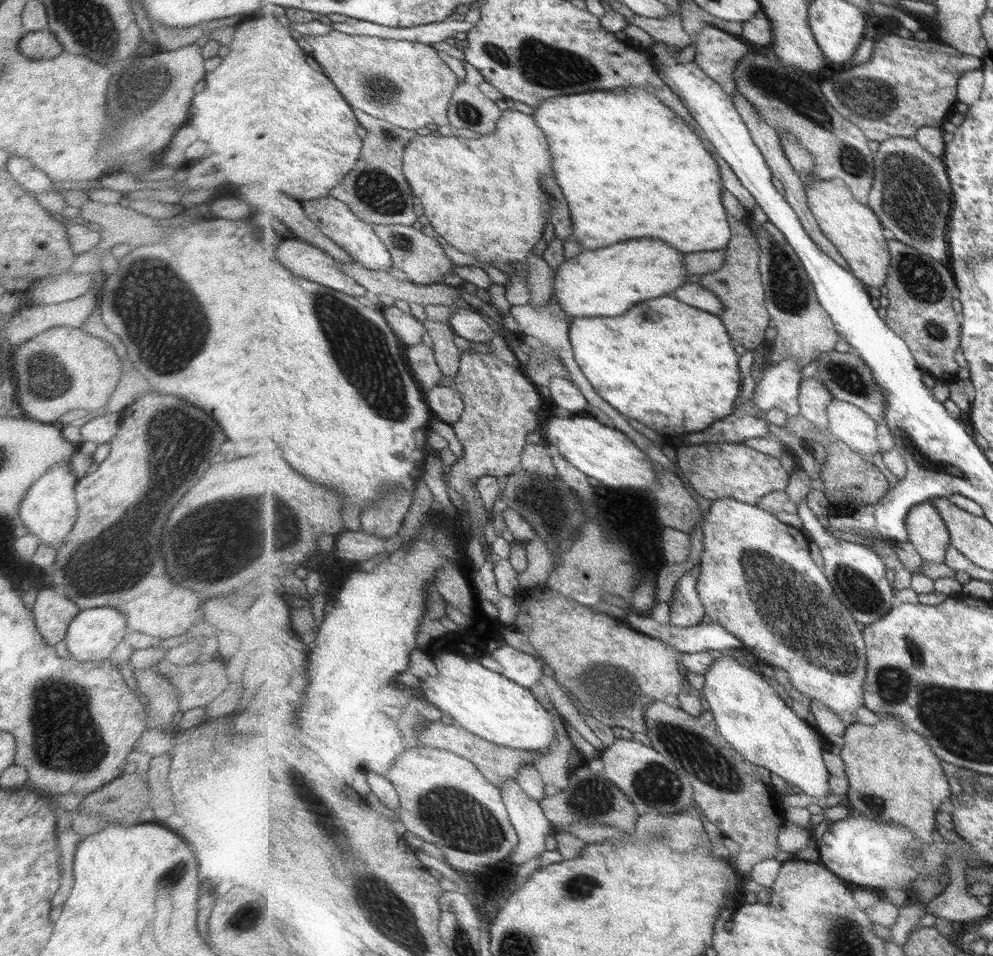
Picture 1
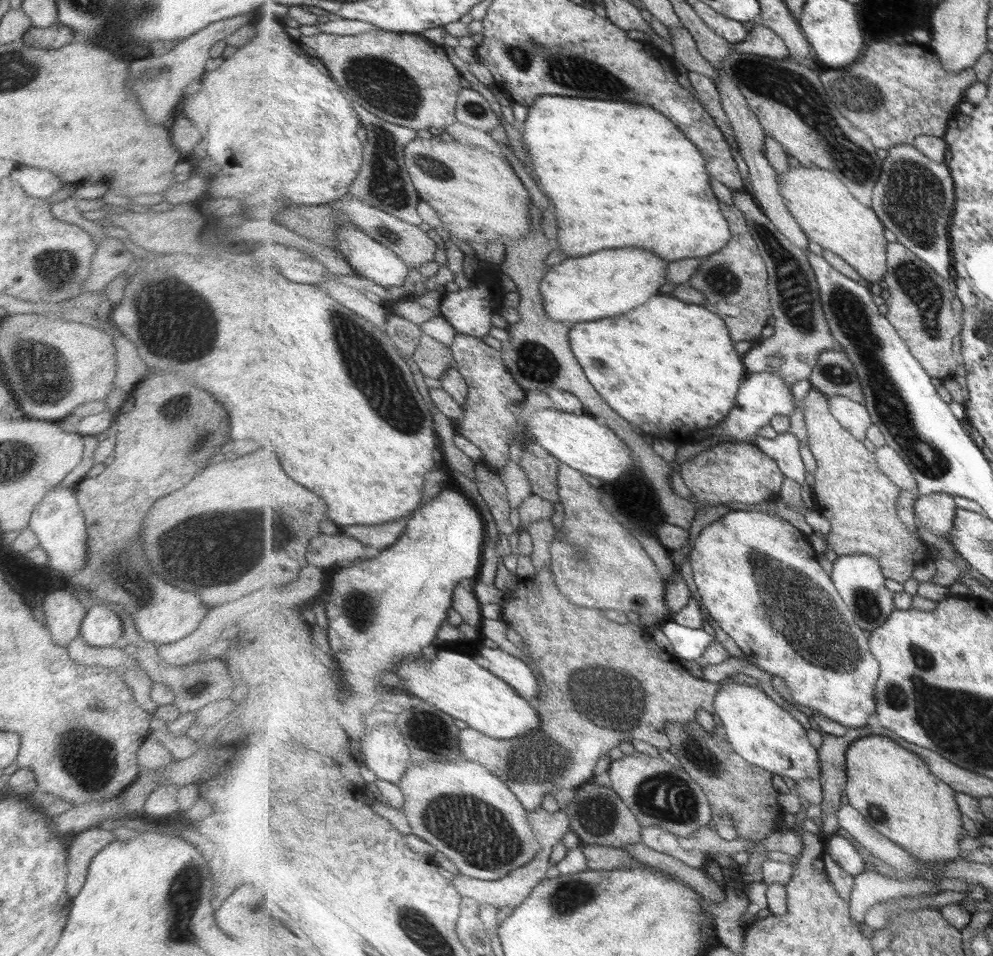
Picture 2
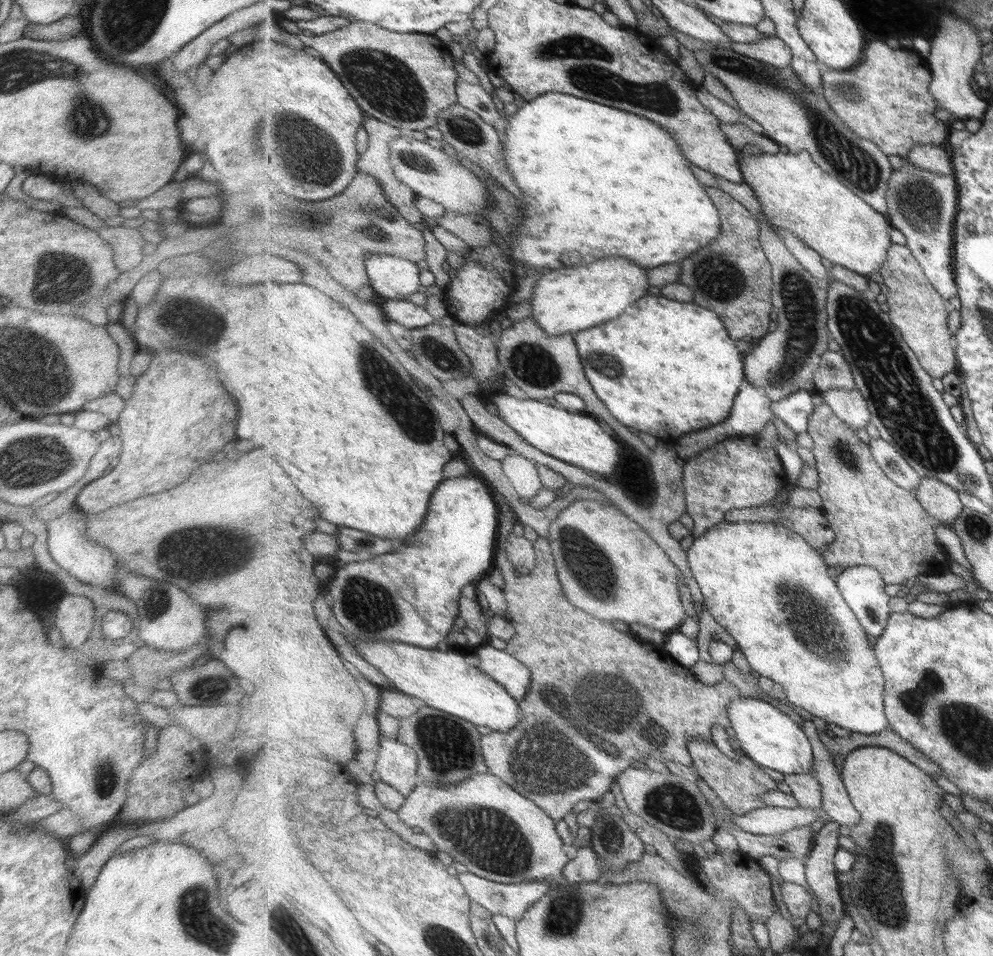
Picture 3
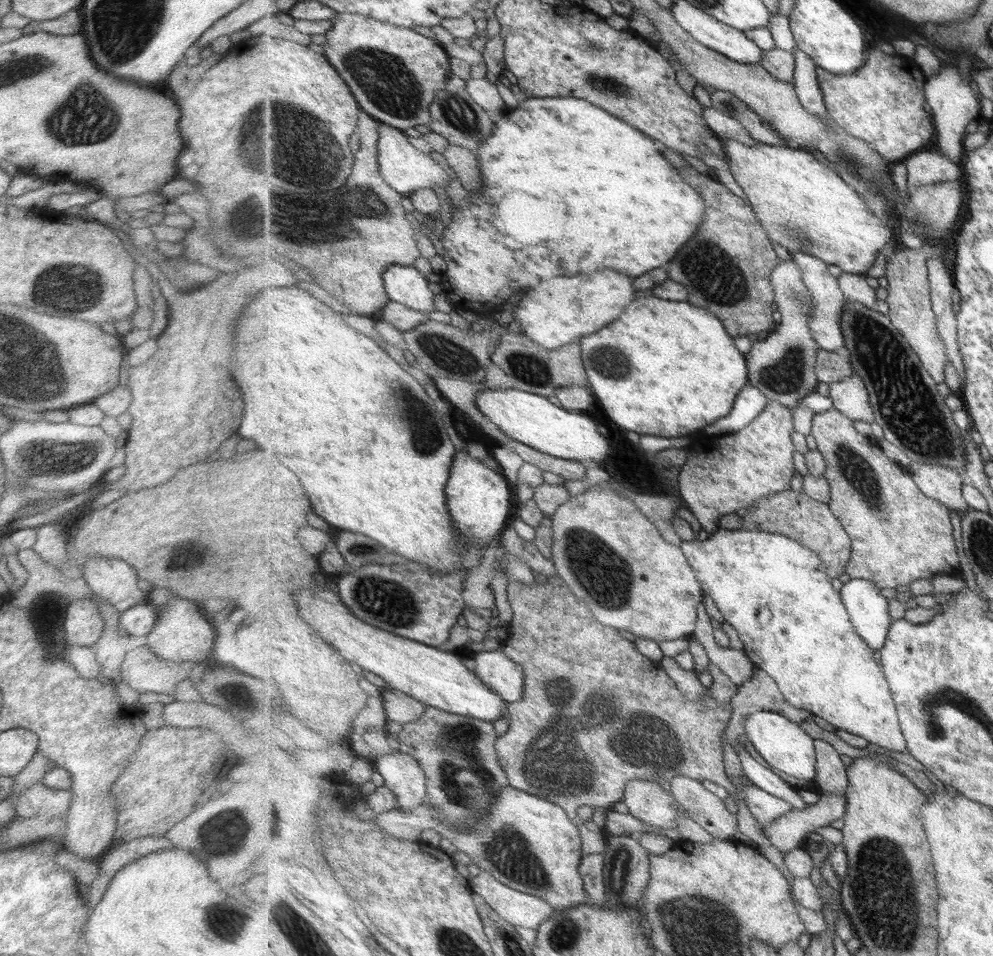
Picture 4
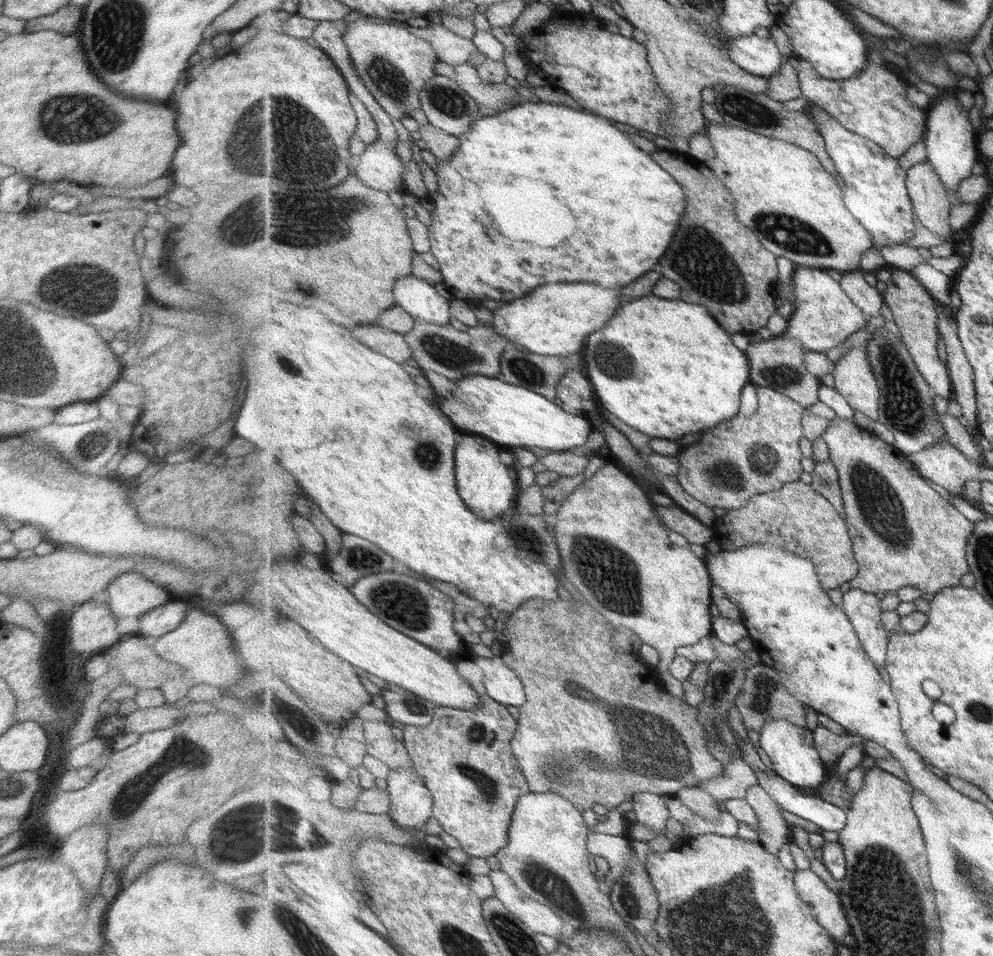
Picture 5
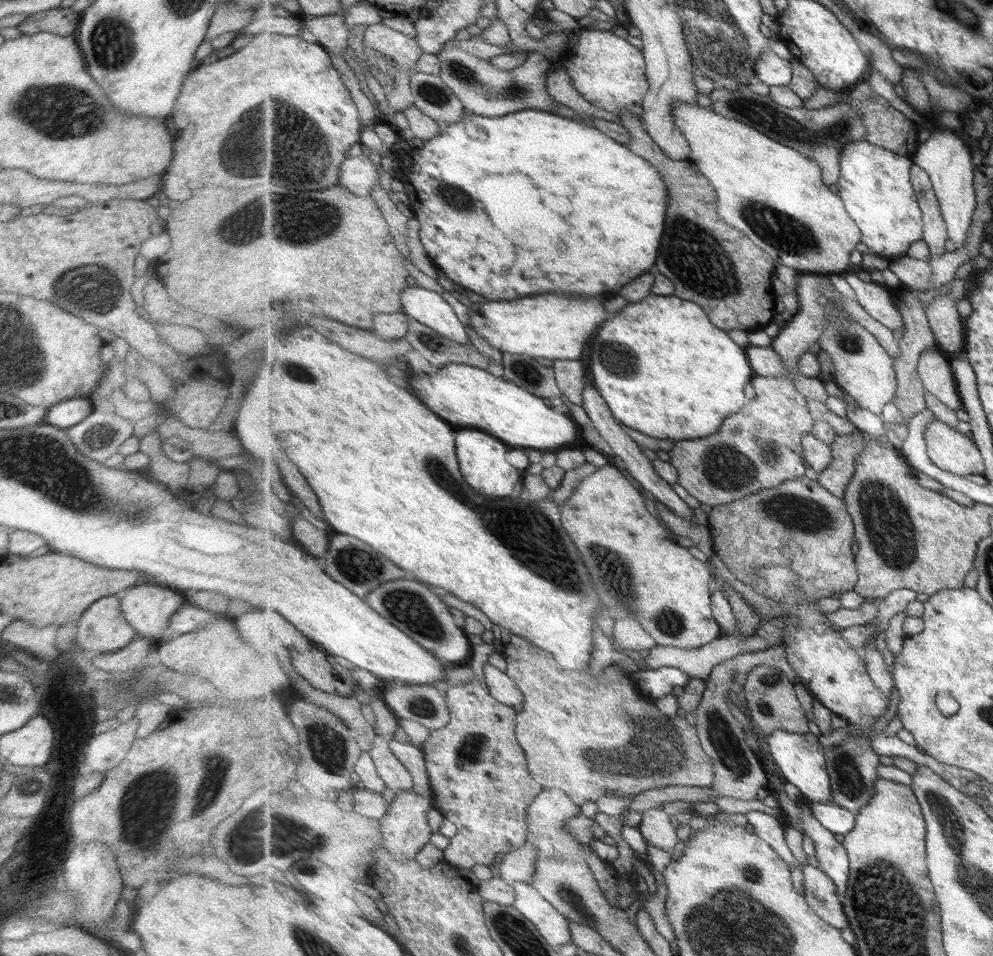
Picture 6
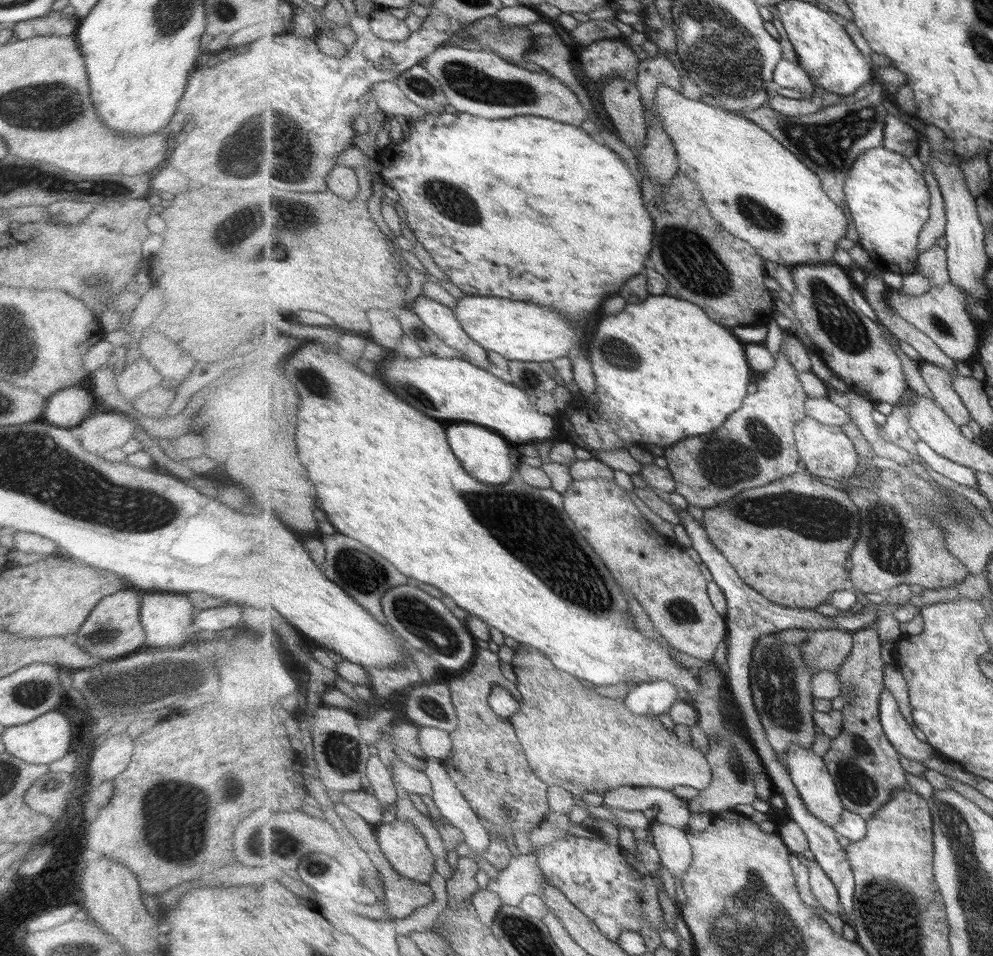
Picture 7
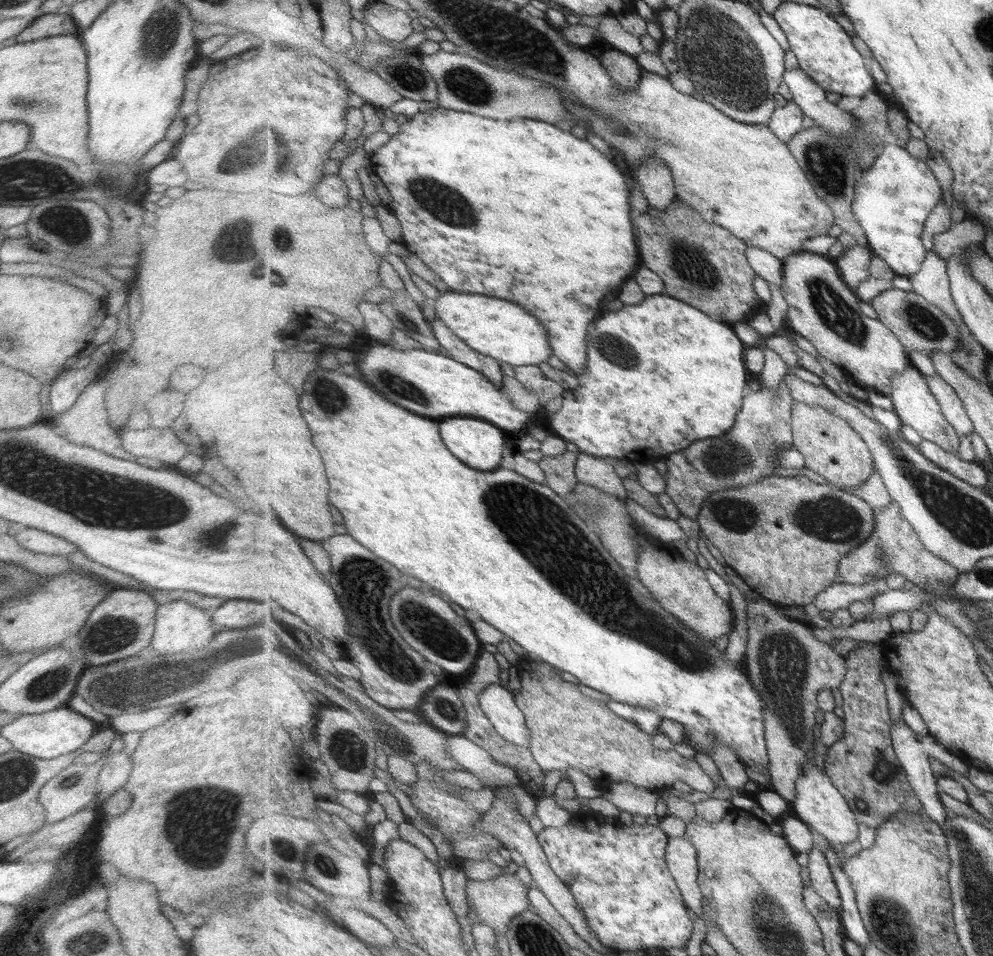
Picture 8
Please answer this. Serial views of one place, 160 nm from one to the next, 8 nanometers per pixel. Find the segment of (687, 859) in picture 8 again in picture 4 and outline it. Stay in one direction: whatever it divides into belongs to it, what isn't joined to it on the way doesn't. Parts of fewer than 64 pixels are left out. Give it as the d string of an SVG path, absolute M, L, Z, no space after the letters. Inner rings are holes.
M631 780L623 801L635 818L660 829L677 829L678 818L684 813L689 815L672 791L665 790L657 782Z

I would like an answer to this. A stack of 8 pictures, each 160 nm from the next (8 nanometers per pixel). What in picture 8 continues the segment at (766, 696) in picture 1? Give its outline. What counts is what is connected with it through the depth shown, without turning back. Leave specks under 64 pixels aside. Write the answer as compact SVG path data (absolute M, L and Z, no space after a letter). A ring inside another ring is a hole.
M814 763L803 765L803 776L796 781L796 800L793 805L798 818L814 828L833 846L840 847L858 840L859 822L850 804L826 772L821 772L821 768L817 768Z

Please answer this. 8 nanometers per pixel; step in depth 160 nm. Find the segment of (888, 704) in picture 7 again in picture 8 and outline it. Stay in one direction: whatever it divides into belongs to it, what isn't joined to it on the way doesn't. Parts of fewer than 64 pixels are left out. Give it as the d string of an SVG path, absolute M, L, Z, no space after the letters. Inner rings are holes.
M903 718L898 722L892 722L891 736L897 756L907 772L911 788L917 793L927 814L933 820L936 820L940 826L943 826L946 818L949 817L950 814L946 812L946 808L943 806L942 800L939 798L941 790L939 788L938 779L935 778L935 771L933 771L933 763L931 762L931 759L934 758L936 761L941 761L949 767L949 769L952 769L955 773L959 773L959 775L962 776L967 774L970 764L967 764L962 758L953 754L948 747L940 743L933 735L929 734L928 736L921 736L921 734L917 734L917 732L913 732L913 730L905 724Z

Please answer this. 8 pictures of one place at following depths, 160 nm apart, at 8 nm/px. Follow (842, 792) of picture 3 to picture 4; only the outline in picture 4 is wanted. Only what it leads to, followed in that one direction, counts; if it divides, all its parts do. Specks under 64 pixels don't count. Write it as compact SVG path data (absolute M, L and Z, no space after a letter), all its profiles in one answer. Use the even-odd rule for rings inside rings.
M815 739L817 776L813 785L820 795L842 794L849 789L848 768L841 762L841 754L823 739Z

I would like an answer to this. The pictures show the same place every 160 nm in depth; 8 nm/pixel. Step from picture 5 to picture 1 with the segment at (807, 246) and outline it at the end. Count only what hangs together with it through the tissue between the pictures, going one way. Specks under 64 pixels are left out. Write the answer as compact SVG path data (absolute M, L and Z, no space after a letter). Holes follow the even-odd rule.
M817 178L816 182L806 186L806 191L809 198L807 202L822 232L840 250L853 274L869 288L879 289L885 285L890 273L892 254L878 213L869 205L861 204L841 179Z

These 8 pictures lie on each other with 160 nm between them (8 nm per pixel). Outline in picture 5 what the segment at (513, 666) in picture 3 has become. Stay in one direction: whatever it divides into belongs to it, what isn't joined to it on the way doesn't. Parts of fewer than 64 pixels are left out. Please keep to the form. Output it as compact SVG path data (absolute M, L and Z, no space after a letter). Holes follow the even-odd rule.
M496 655L493 658L477 657L475 664L483 672L483 684L488 690L486 698L518 709L525 706L526 688L521 678L505 664L503 658Z

